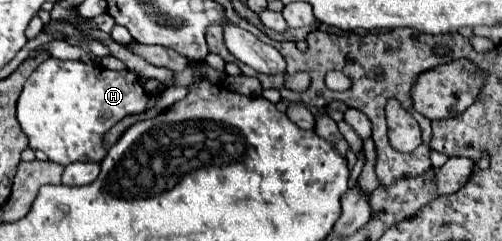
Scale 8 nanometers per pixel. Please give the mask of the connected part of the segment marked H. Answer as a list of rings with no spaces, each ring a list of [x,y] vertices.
[[[51,57],[29,75],[17,103],[17,119],[29,137],[29,145],[43,151],[59,165],[69,165],[75,161],[103,161],[107,155],[105,133],[123,117],[145,111],[147,99],[149,97],[145,89],[139,85],[139,77],[131,71],[109,71],[101,69],[99,65],[85,65],[81,61],[61,61]]]

